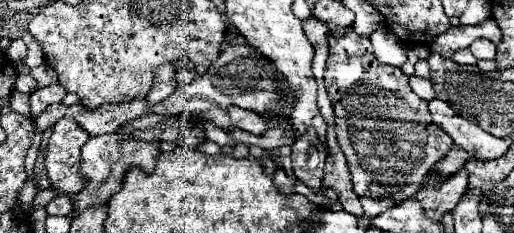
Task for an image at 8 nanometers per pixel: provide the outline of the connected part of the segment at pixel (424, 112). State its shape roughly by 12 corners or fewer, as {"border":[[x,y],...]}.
{"border":[[368,37],[324,83],[356,195],[422,183],[452,139]]}

